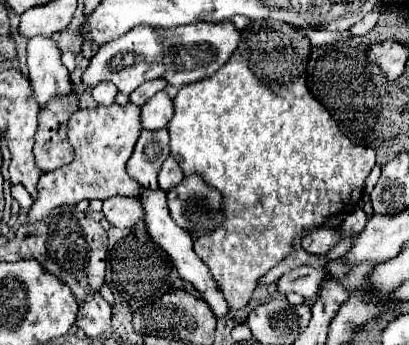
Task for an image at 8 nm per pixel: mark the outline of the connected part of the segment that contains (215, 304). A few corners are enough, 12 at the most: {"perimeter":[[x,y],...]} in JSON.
{"perimeter":[[144,189],[150,237],[170,255],[180,277],[202,293],[218,319],[228,305],[190,233],[172,221],[166,193]]}

